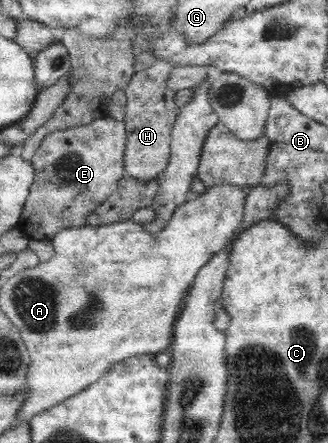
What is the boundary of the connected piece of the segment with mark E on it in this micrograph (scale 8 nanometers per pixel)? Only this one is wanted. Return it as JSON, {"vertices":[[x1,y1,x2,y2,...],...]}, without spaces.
{"vertices":[[110,116,48,134,31,158,35,178,18,224,29,241,52,241,60,230,86,225,88,216,120,186,126,145,125,122]]}

